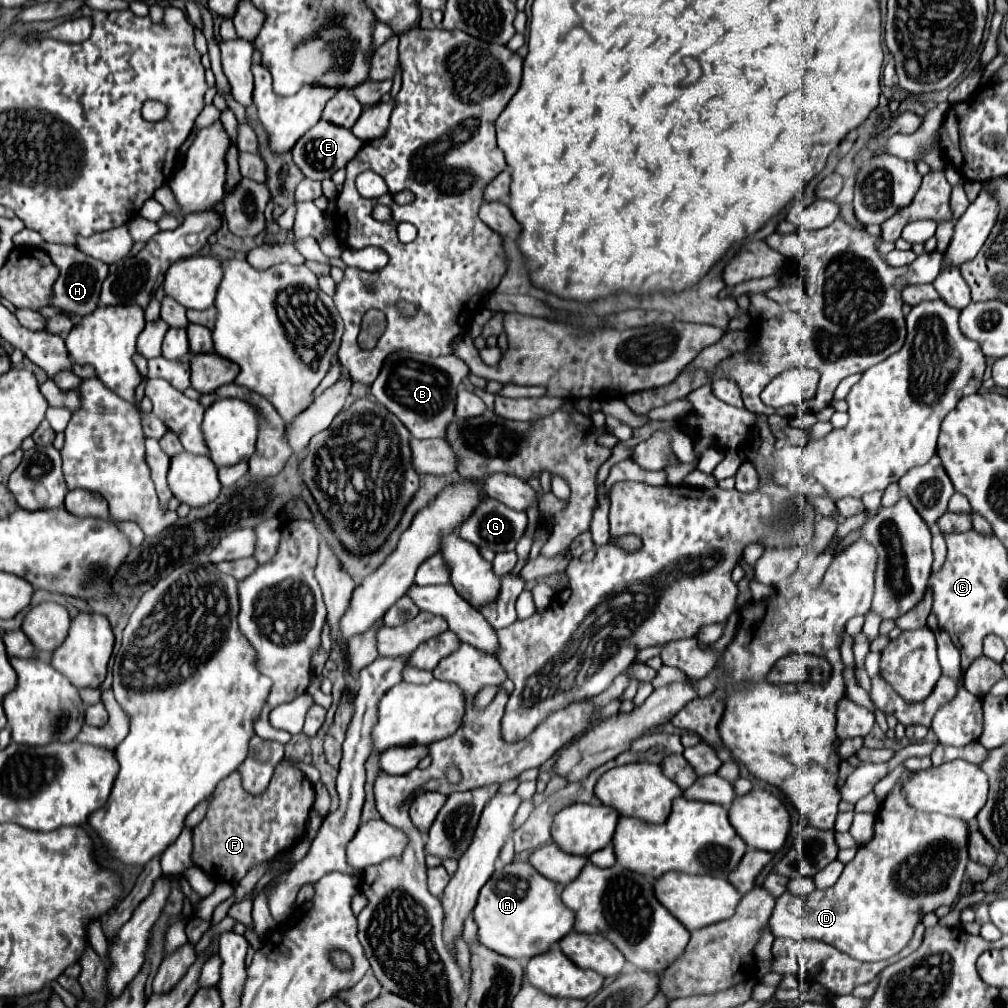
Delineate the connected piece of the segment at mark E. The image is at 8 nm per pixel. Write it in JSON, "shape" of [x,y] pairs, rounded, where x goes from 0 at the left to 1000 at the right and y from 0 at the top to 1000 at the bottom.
{"shape":[[[316,120],[313,126],[309,126],[291,146],[291,160],[295,162],[295,166],[301,170],[303,176],[307,178],[326,178],[334,168],[342,166],[352,154],[354,150],[360,146],[360,140],[356,136],[352,136],[346,128],[342,126],[334,126],[326,120]]]}

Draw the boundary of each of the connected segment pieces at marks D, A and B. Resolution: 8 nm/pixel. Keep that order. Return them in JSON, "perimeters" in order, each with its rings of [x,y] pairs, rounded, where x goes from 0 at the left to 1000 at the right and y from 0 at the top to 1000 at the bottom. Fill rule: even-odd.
{"perimeters":[[[[896,765],[894,773],[886,781],[886,785],[880,789],[876,795],[870,813],[868,813],[868,828],[862,836],[854,838],[850,842],[850,848],[846,854],[842,854],[832,870],[832,874],[818,882],[818,884],[807,884],[805,888],[791,890],[783,884],[773,888],[769,892],[769,904],[763,912],[765,926],[769,930],[787,930],[787,932],[813,932],[818,934],[832,943],[852,951],[852,953],[874,953],[890,947],[906,930],[908,920],[914,916],[918,906],[928,904],[934,898],[943,898],[957,874],[957,860],[961,856],[959,848],[959,816],[947,811],[932,809],[932,807],[914,807],[902,801],[898,787],[896,787],[896,777],[904,773],[904,765]],[[902,854],[920,854],[920,864],[918,870],[924,866],[930,870],[930,882],[920,884],[920,886],[908,886],[912,880],[912,862],[906,864]]],[[[509,854],[493,862],[479,878],[469,902],[469,914],[475,920],[477,938],[495,947],[523,953],[545,943],[549,936],[557,934],[568,922],[570,906],[557,896],[549,874],[535,868],[525,856]]],[[[396,348],[384,354],[376,374],[368,382],[368,390],[398,416],[412,436],[439,434],[439,428],[443,428],[443,420],[447,420],[451,410],[451,392],[455,380],[463,374],[463,370],[465,364],[451,352],[424,354]]]]}

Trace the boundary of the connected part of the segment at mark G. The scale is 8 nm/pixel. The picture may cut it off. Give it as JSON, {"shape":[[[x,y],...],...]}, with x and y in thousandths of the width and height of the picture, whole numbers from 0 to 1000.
{"shape":[[[481,495],[471,509],[455,523],[455,531],[473,543],[507,547],[523,525],[523,511],[505,505],[493,495]]]}

